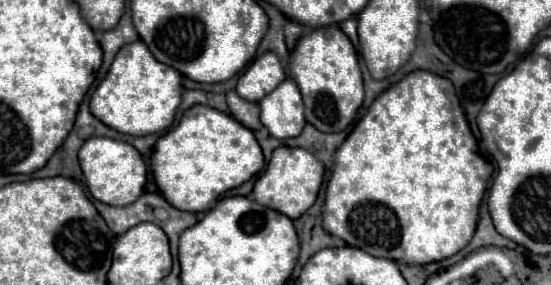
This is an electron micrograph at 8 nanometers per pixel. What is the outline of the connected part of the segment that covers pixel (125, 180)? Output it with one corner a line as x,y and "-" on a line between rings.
88,138
78,152
80,166
88,184
90,194
110,206
128,206
145,189
146,166
140,152
124,140
112,138

